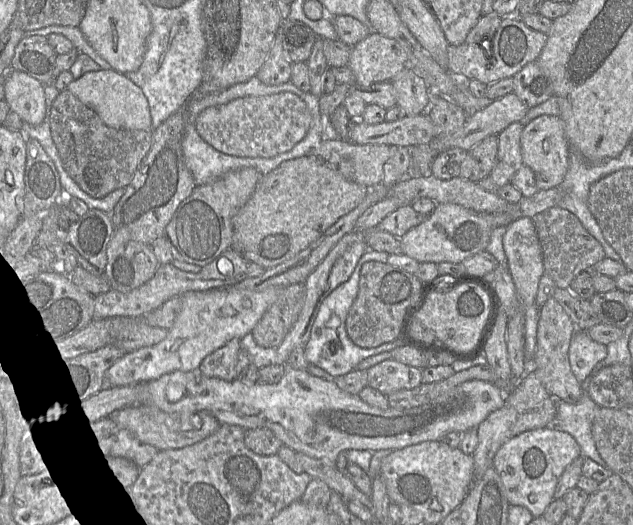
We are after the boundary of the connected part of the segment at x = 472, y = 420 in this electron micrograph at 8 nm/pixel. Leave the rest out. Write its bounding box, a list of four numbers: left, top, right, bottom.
[140,362,505,464]

